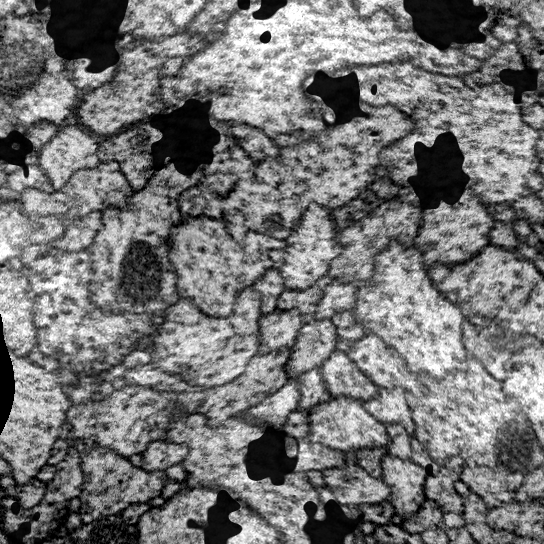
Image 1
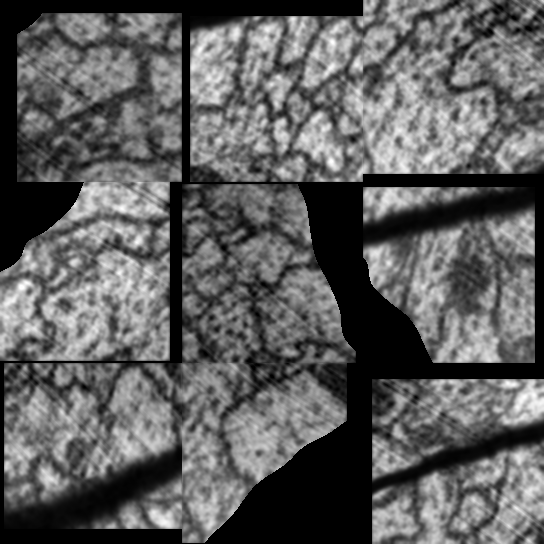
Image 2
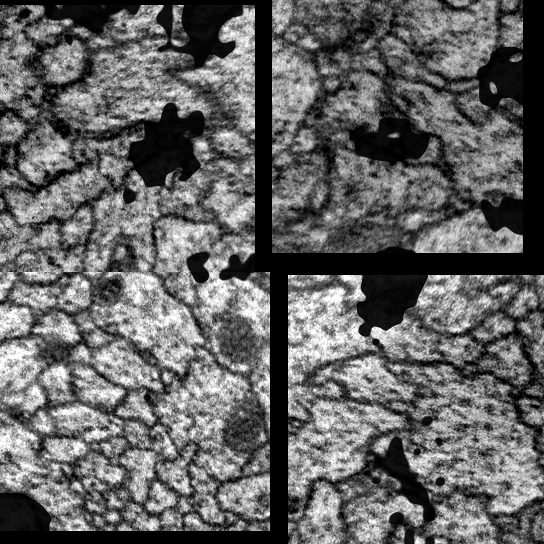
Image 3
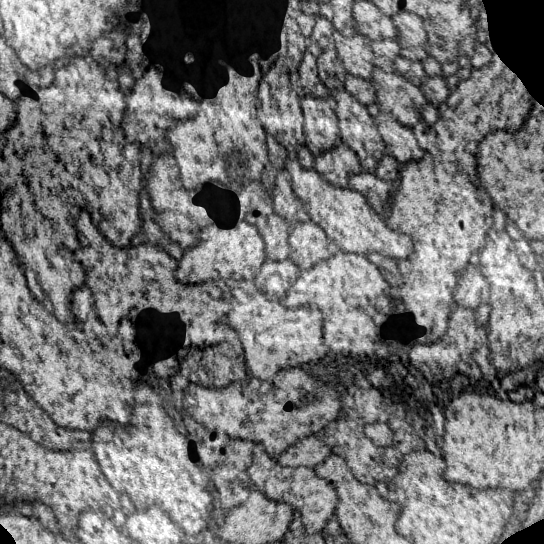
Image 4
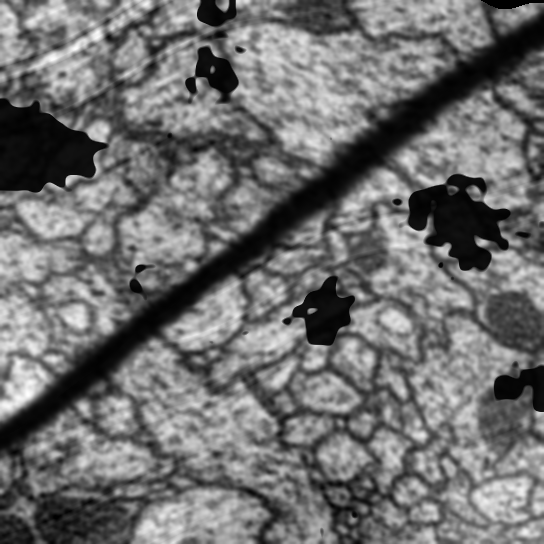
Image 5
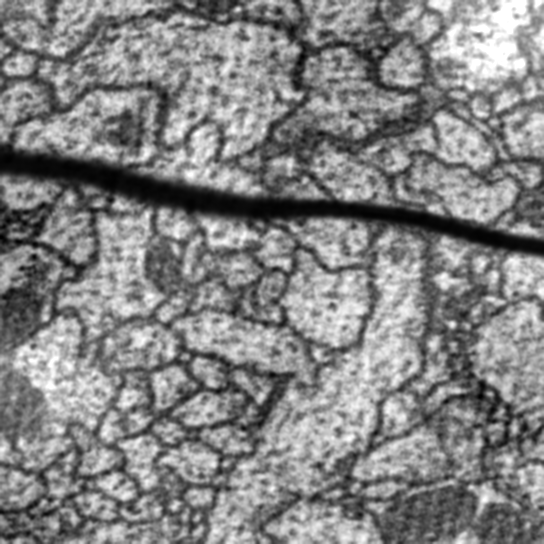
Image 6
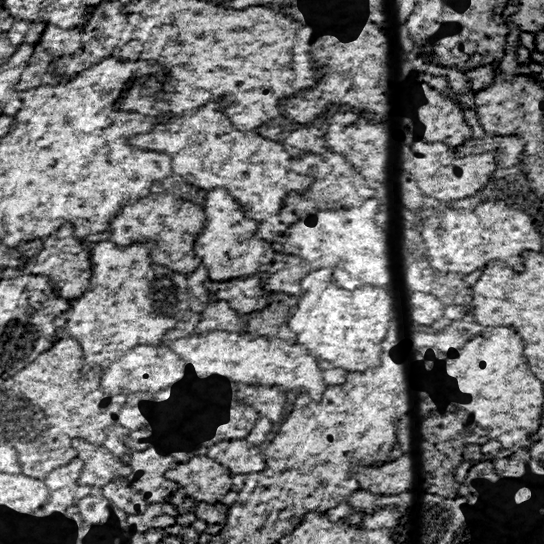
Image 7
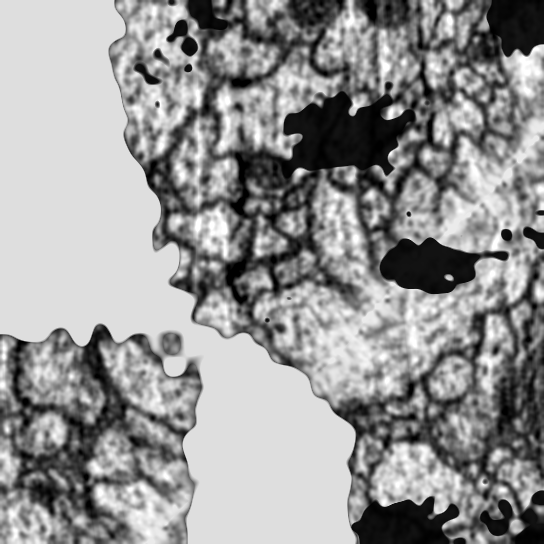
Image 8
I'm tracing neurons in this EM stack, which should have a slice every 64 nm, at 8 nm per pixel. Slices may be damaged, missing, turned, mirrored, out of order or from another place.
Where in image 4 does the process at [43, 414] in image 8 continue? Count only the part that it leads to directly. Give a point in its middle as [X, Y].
[156, 530]

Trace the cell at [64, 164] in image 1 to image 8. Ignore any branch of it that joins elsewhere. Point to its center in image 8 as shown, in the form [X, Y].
[141, 508]

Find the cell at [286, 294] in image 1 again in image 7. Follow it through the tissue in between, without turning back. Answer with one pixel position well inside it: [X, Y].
[244, 295]

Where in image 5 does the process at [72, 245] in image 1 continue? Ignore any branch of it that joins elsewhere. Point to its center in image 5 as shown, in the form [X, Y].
[101, 240]

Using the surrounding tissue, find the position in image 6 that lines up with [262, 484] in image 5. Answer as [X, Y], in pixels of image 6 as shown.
[271, 494]

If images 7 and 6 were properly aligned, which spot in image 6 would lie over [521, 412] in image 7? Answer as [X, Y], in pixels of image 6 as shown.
[542, 387]

